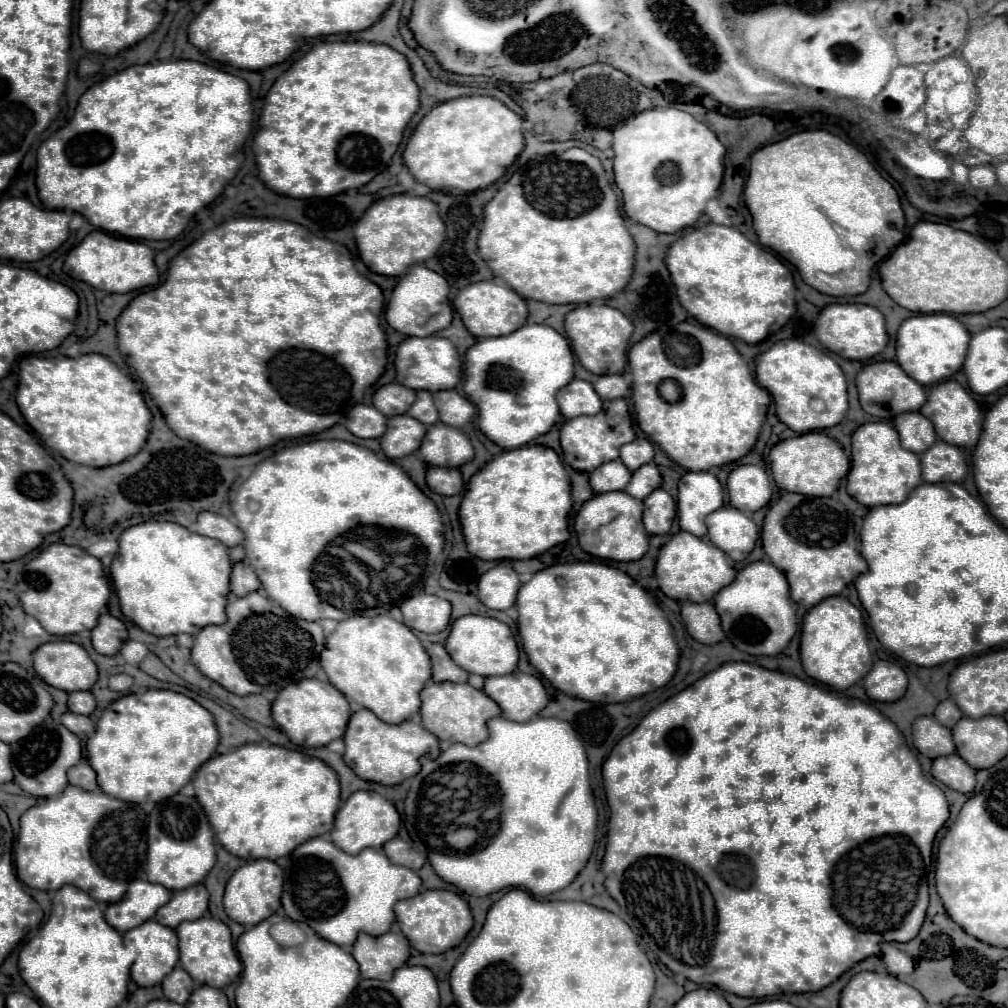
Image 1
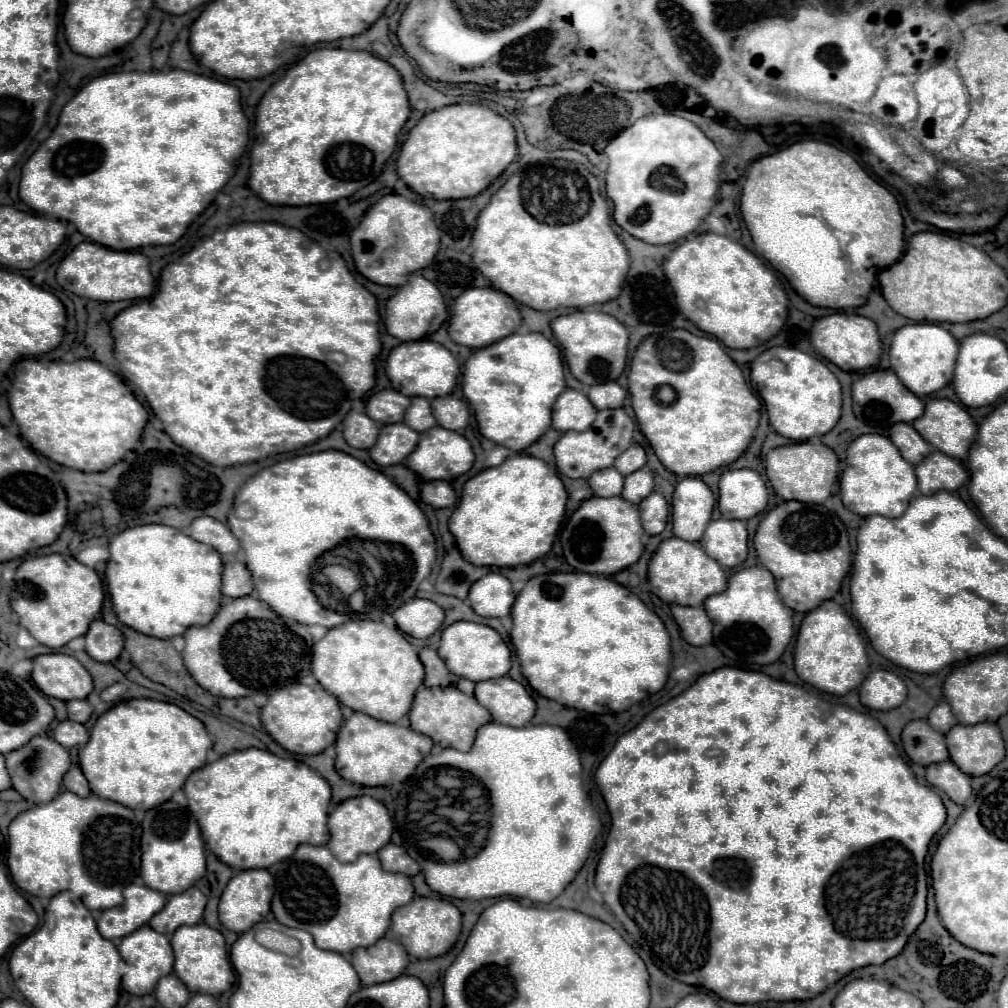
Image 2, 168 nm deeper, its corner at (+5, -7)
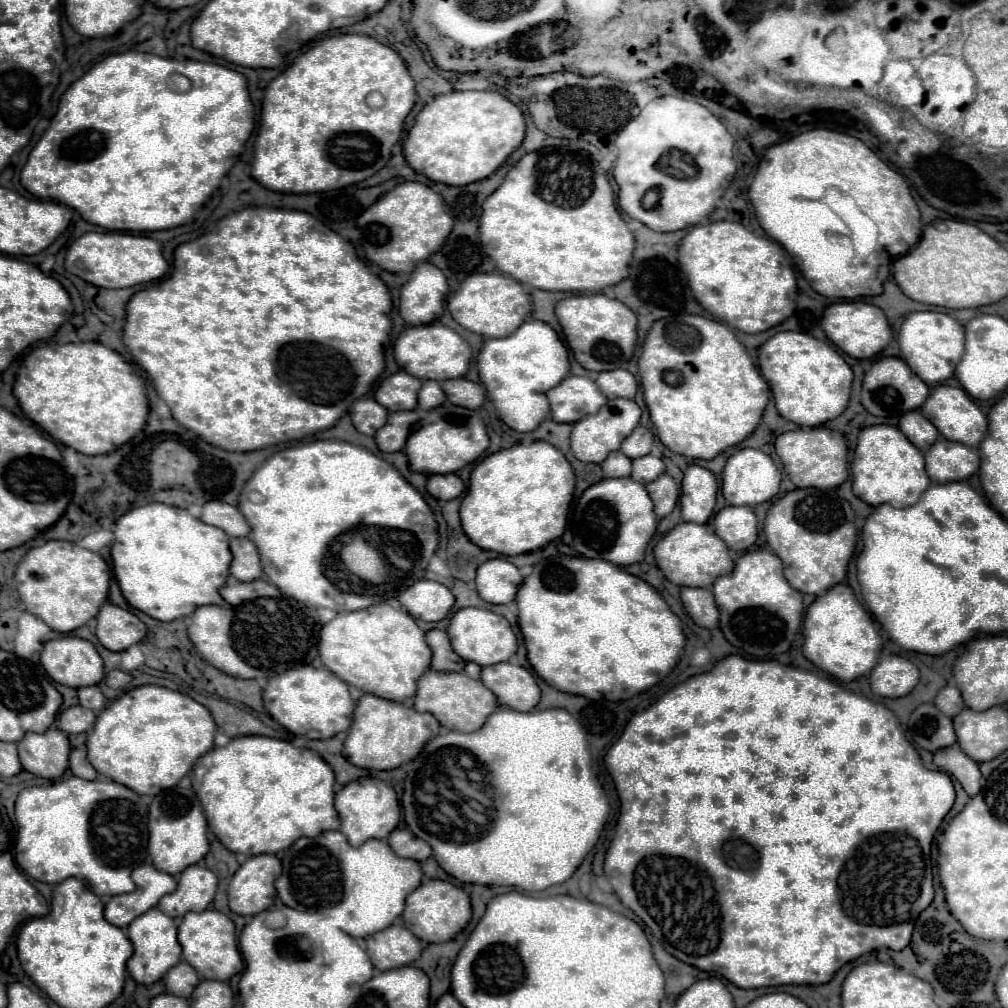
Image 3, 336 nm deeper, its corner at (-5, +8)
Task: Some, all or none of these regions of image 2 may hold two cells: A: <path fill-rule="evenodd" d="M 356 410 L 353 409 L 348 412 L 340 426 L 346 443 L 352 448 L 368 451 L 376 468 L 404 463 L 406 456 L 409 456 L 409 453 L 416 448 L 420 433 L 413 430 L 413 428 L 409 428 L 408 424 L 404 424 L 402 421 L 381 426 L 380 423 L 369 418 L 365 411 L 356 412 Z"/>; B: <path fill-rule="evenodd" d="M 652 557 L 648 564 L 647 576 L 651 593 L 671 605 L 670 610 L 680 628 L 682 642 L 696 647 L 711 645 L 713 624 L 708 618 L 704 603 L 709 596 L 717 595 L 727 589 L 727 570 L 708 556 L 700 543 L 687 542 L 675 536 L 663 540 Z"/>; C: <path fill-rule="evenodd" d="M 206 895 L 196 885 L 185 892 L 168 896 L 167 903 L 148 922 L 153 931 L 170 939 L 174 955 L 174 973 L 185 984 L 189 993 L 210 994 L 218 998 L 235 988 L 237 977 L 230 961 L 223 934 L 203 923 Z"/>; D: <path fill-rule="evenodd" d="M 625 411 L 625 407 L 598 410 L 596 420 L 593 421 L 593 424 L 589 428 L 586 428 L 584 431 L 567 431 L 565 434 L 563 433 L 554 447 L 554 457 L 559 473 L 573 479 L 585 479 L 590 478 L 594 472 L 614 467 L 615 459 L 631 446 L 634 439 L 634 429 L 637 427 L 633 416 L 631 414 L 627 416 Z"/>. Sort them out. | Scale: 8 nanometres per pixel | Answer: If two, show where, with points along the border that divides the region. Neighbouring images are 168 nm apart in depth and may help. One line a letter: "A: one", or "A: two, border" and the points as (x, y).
A: two, border (381, 426), (375, 443), (368, 451)
B: two, border (703, 605), (673, 604), (671, 606)
C: two, border (202, 922), (181, 925), (169, 938)
D: one

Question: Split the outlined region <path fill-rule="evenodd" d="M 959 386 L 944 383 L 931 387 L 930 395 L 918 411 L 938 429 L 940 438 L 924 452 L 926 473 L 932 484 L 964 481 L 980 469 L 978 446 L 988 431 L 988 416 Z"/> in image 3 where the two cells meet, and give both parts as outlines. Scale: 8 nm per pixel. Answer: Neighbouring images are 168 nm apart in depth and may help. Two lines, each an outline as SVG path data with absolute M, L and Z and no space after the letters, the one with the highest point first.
M940 383L931 387L928 399L923 402L923 406L918 411L935 425L942 438L978 448L988 431L988 416L974 401L974 398L959 386L952 387Z
M942 437L924 452L924 458L926 473L932 484L967 481L980 469L978 448Z

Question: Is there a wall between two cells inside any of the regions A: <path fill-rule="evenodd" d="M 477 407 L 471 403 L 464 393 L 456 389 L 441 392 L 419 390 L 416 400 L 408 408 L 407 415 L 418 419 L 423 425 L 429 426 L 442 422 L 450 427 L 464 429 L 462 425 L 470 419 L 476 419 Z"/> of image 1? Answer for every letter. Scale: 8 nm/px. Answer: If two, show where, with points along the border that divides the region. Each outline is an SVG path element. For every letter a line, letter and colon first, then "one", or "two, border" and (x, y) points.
A: two, border (433, 394), (432, 400), (438, 413), (439, 421)

